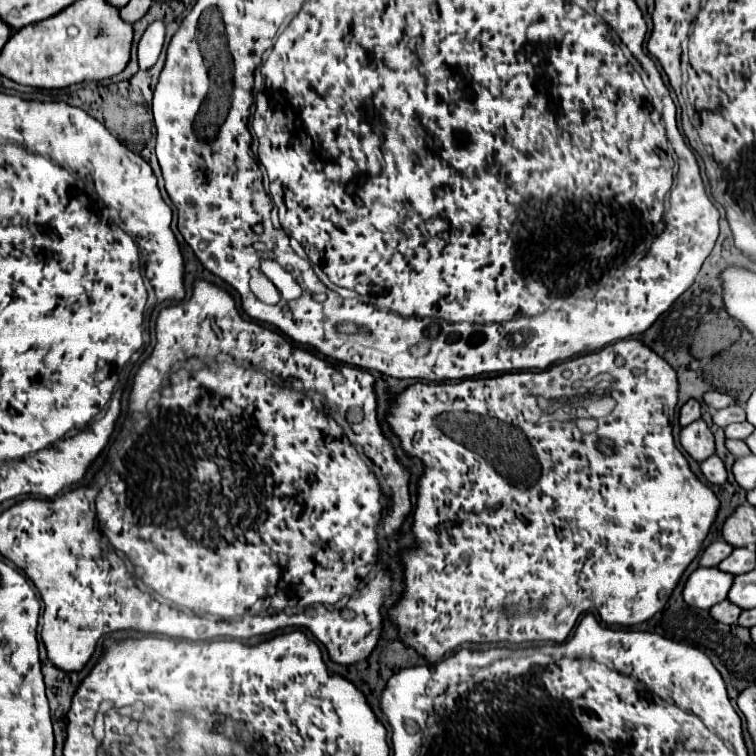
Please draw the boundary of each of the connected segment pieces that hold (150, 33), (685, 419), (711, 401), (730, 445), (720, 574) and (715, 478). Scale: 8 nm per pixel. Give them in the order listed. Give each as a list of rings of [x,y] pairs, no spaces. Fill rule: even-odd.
[[[153,21],[139,41],[139,49],[137,49],[139,69],[149,69],[157,63],[159,53],[163,49],[163,41],[165,41],[165,23]]]
[[[691,399],[691,401],[687,401],[687,403],[681,407],[681,411],[679,411],[679,421],[681,421],[681,425],[685,427],[685,425],[697,421],[697,419],[701,419],[701,405],[699,405],[697,399]]]
[[[707,393],[705,397],[705,403],[711,407],[711,409],[723,409],[723,407],[729,407],[729,405],[735,405],[737,401],[733,401],[733,397],[729,397],[727,393]]]
[[[727,439],[727,441],[725,441],[725,447],[727,447],[729,453],[733,453],[735,457],[745,457],[745,455],[751,453],[751,449],[749,449],[743,441],[731,441],[731,439]]]
[[[699,567],[691,573],[685,583],[683,599],[691,607],[711,609],[713,605],[721,603],[729,595],[729,587],[733,587],[733,575],[725,573],[717,567]]]
[[[711,455],[707,461],[701,463],[701,471],[705,473],[705,477],[711,481],[711,483],[725,483],[727,481],[727,469],[725,469],[725,463],[723,459],[719,459],[717,455]]]

